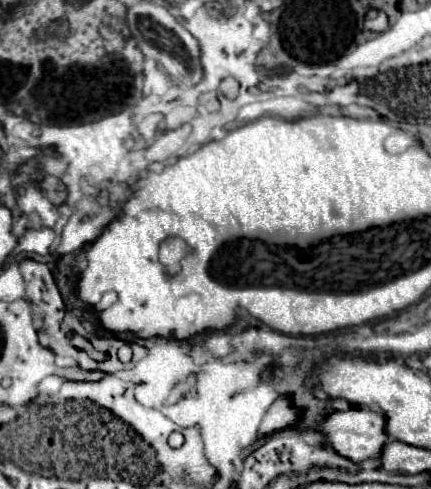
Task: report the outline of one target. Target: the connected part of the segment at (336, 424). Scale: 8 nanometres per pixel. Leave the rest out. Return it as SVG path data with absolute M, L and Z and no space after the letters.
M345 409L345 411L329 411L321 421L321 433L325 437L325 447L333 449L335 453L351 459L363 461L369 457L379 457L383 443L387 441L387 433L383 429L383 415L365 411L365 409Z

